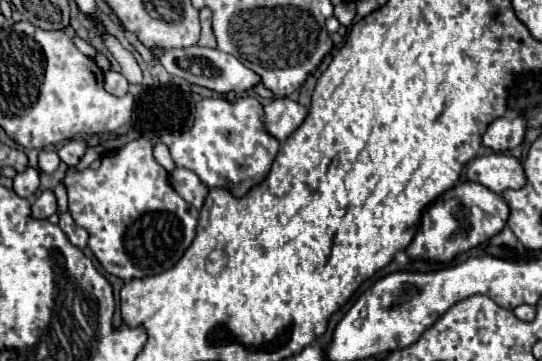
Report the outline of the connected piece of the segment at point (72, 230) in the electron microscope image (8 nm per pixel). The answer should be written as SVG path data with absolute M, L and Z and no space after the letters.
M70 212L60 214L60 228L66 232L68 240L70 240L74 246L78 246L78 248L84 248L84 246L86 246L86 242L88 242L88 232L86 232L84 228L80 228L80 226L72 220Z

